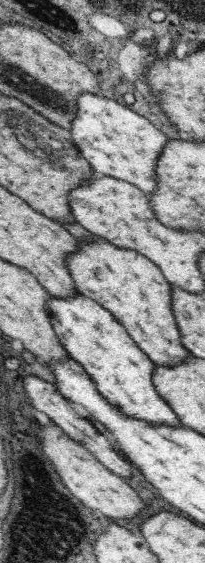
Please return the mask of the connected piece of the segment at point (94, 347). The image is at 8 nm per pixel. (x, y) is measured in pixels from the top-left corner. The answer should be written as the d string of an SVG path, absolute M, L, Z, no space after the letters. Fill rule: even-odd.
M80 293L66 298L50 295L47 307L51 310L51 325L60 343L71 359L84 367L108 403L116 406L124 415L148 421L152 425L177 427L180 424L171 406L156 392L152 360L109 310Z

